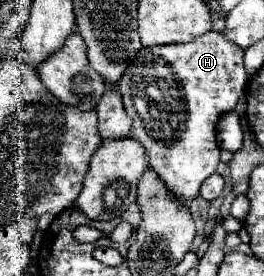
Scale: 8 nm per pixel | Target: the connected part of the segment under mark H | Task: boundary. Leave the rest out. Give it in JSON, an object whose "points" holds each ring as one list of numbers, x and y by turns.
{"points":[[209,31,183,45,141,47,119,79,117,89,133,119,131,135,145,147,149,165,183,207,191,207,193,199,199,197,201,183,215,173,221,153,217,143,219,117,243,97,247,79,243,49,219,31]]}

